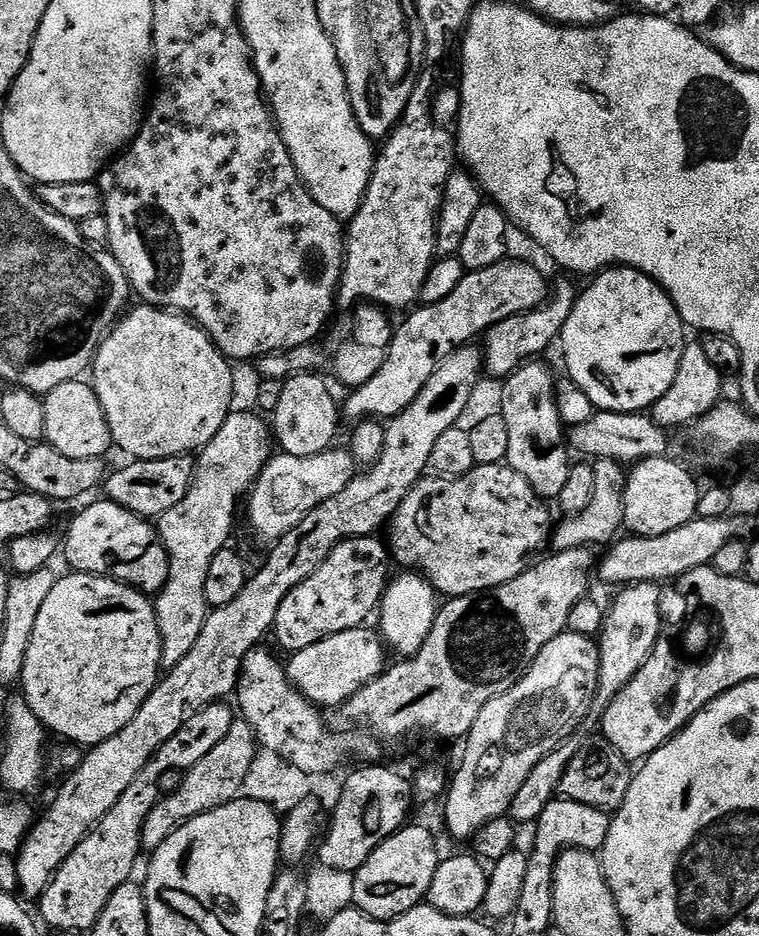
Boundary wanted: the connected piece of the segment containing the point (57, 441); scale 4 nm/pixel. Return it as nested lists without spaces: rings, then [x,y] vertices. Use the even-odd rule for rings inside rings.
[[[83,379],[62,382],[62,386],[54,386],[44,397],[44,440],[58,454],[66,454],[66,458],[107,457],[108,448],[113,447],[110,426],[106,422],[106,414],[96,397],[91,383]]]

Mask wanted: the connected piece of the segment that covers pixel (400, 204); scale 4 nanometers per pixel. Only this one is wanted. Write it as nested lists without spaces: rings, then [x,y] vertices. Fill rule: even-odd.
[[[423,72],[419,73],[416,89],[412,92],[400,123],[375,153],[370,186],[366,190],[364,201],[352,219],[347,221],[344,273],[340,276],[338,293],[341,305],[367,302],[385,310],[407,309],[419,301],[426,274],[437,259],[436,221],[440,218],[440,207],[444,204],[446,182],[458,168],[458,140],[453,133],[451,136],[442,125],[436,124],[432,117],[432,91],[436,88],[436,76],[432,72]]]

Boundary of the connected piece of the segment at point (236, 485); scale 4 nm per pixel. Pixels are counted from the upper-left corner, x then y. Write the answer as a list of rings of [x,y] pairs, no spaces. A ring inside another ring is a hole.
[[[236,410],[228,415],[222,430],[200,449],[186,498],[158,518],[160,540],[168,552],[168,581],[154,600],[160,627],[160,662],[165,669],[178,666],[194,650],[210,611],[204,593],[210,558],[231,541],[236,507],[241,507],[274,455],[273,433],[259,418],[255,411]]]

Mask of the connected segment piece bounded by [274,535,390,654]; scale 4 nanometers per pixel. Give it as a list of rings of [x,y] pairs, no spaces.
[[[375,535],[350,538],[342,543],[278,606],[276,623],[274,625],[274,637],[285,648],[288,654],[306,650],[306,646],[314,646],[314,642],[322,642],[334,634],[342,634],[351,628],[359,628],[365,623],[368,615],[375,613],[380,606],[380,598],[384,595],[384,589],[390,579],[388,564],[390,565],[390,553],[383,539]]]

